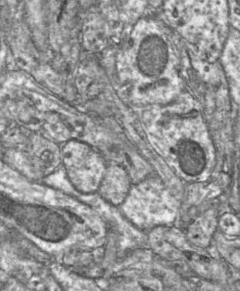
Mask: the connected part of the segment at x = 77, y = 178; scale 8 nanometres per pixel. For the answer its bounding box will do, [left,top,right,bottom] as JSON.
[61,140,107,192]

